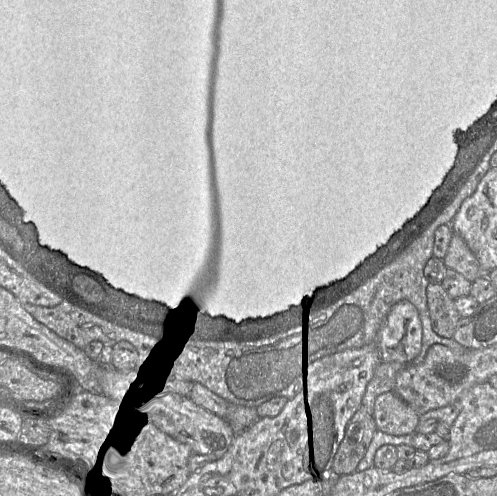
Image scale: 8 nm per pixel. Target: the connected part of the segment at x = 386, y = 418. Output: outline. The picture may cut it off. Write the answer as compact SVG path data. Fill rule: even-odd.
M394 391L378 396L372 417L377 430L394 436L413 434L419 415Z

